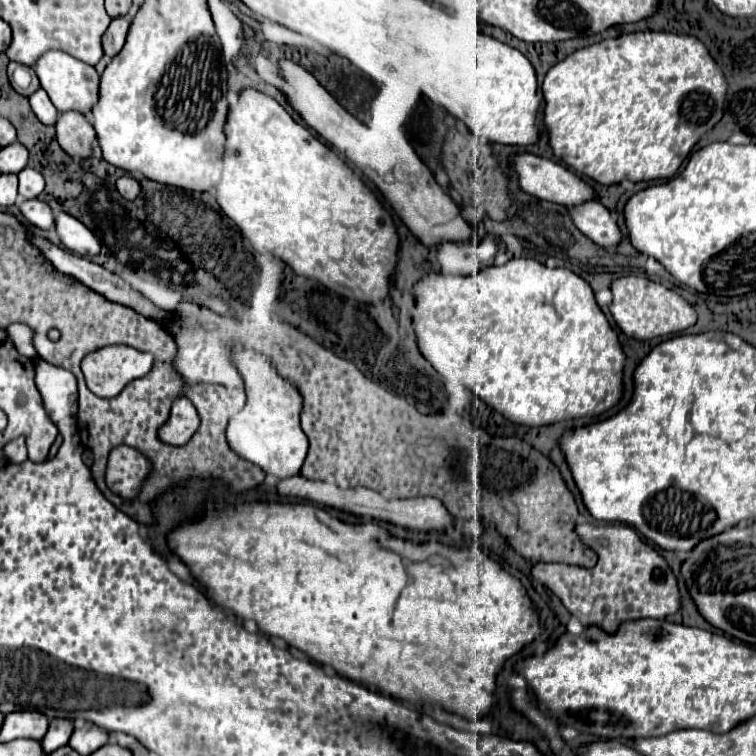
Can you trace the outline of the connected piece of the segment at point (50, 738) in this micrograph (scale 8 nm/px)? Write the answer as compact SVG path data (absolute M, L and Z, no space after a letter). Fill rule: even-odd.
M54 719L50 723L50 727L48 727L48 733L40 741L44 755L50 755L52 751L68 745L68 739L70 739L72 731L74 731L74 725L70 721L66 721L66 719Z

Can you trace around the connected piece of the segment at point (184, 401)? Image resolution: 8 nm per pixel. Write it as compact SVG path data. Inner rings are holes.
M180 395L172 403L172 415L160 429L160 440L170 445L184 445L196 433L196 409L188 395Z

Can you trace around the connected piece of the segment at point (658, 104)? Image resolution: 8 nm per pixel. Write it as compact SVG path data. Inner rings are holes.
M666 31L623 33L582 47L548 69L542 81L542 121L554 157L600 185L614 185L622 179L670 179L700 135L720 121L724 93L724 75L696 37Z

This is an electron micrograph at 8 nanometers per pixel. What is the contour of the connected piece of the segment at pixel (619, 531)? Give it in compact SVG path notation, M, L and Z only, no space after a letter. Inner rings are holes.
M576 525L576 533L582 543L598 555L594 569L580 569L562 563L539 563L530 569L530 575L544 587L548 587L572 617L584 625L598 625L608 633L614 633L622 621L654 617L662 619L678 611L680 595L676 577L666 565L664 557L646 545L638 533L628 525Z

